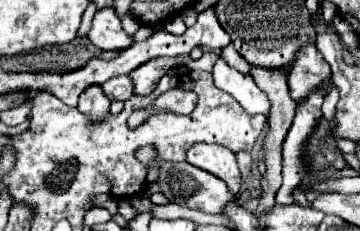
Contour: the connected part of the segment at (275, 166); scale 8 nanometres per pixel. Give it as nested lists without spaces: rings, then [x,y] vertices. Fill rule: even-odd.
[[[251,65],[251,77],[253,81],[257,83],[259,89],[263,89],[271,101],[271,111],[269,111],[269,133],[267,133],[267,139],[265,139],[265,165],[267,165],[267,171],[261,179],[261,201],[259,201],[259,207],[257,207],[257,213],[265,213],[273,203],[275,203],[275,193],[279,191],[281,187],[281,143],[283,143],[283,137],[287,135],[287,129],[291,127],[291,121],[293,121],[293,115],[295,115],[295,101],[291,97],[291,91],[289,91],[289,83],[287,83],[287,75],[289,71],[287,69],[263,69],[263,67],[255,67]]]

